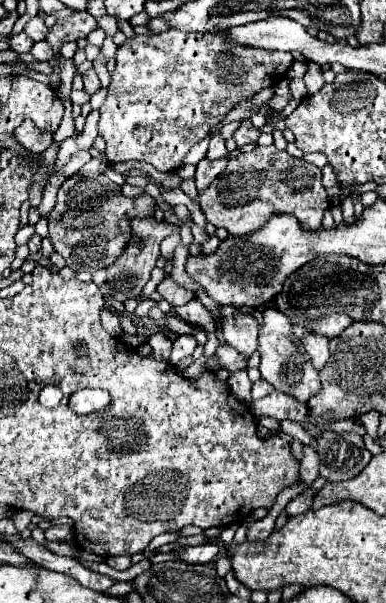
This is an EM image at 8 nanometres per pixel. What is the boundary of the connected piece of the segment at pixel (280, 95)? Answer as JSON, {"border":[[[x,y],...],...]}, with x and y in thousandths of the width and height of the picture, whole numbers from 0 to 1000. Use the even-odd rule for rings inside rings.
{"border":[[[741,126],[710,141],[712,158],[689,171],[715,184],[731,184],[759,164],[751,153],[754,133]]]}

